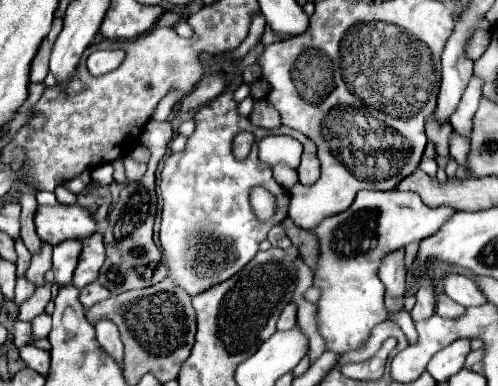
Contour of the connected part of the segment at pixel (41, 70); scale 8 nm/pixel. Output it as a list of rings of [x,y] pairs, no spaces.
[[[55,18],[49,36],[41,42],[41,46],[39,46],[39,50],[37,50],[37,54],[35,54],[33,62],[31,62],[31,76],[29,76],[31,82],[43,82],[45,80],[45,76],[49,72],[49,54],[51,54],[51,48],[55,44],[61,28],[63,28],[63,20]]]

